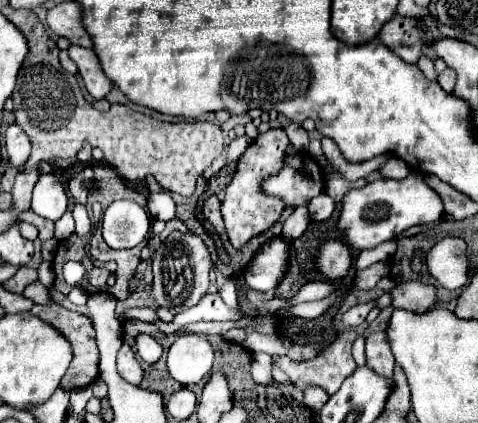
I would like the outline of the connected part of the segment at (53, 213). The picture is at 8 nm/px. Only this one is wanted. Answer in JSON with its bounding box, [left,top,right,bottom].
[32,173,68,221]

